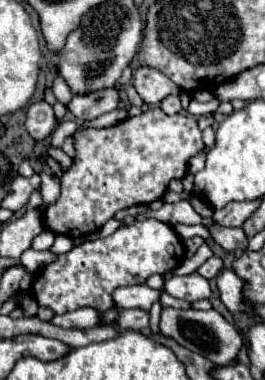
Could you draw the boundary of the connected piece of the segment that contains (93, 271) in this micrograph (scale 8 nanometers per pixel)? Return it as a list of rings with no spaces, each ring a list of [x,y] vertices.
[[[143,219],[131,225],[121,225],[113,235],[97,237],[93,241],[83,241],[81,245],[75,245],[69,253],[57,255],[53,263],[45,265],[43,269],[35,273],[31,295],[41,307],[47,307],[57,315],[63,315],[81,307],[97,307],[97,311],[109,311],[109,307],[117,307],[113,303],[113,291],[117,287],[145,283],[145,279],[153,273],[165,275],[167,271],[173,271],[175,267],[179,267],[183,259],[185,259],[185,249],[177,233],[167,223],[161,223],[157,219]]]

